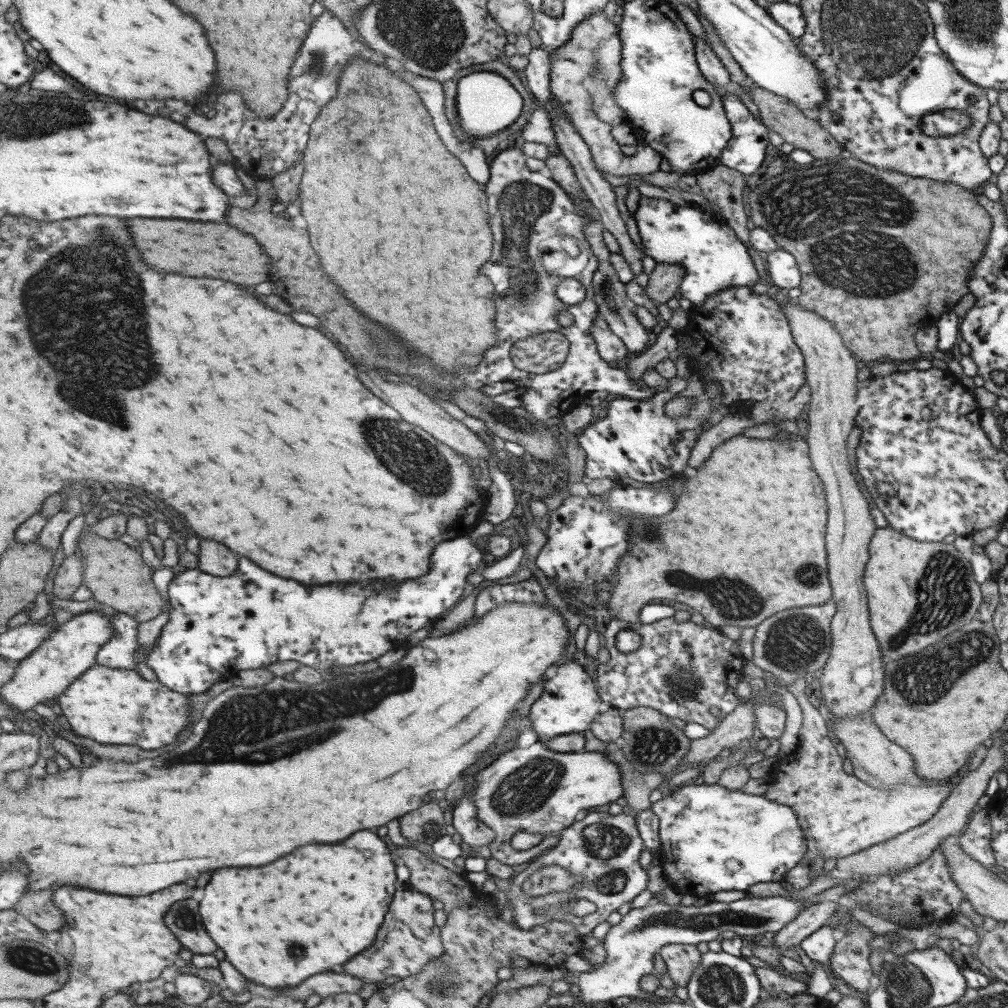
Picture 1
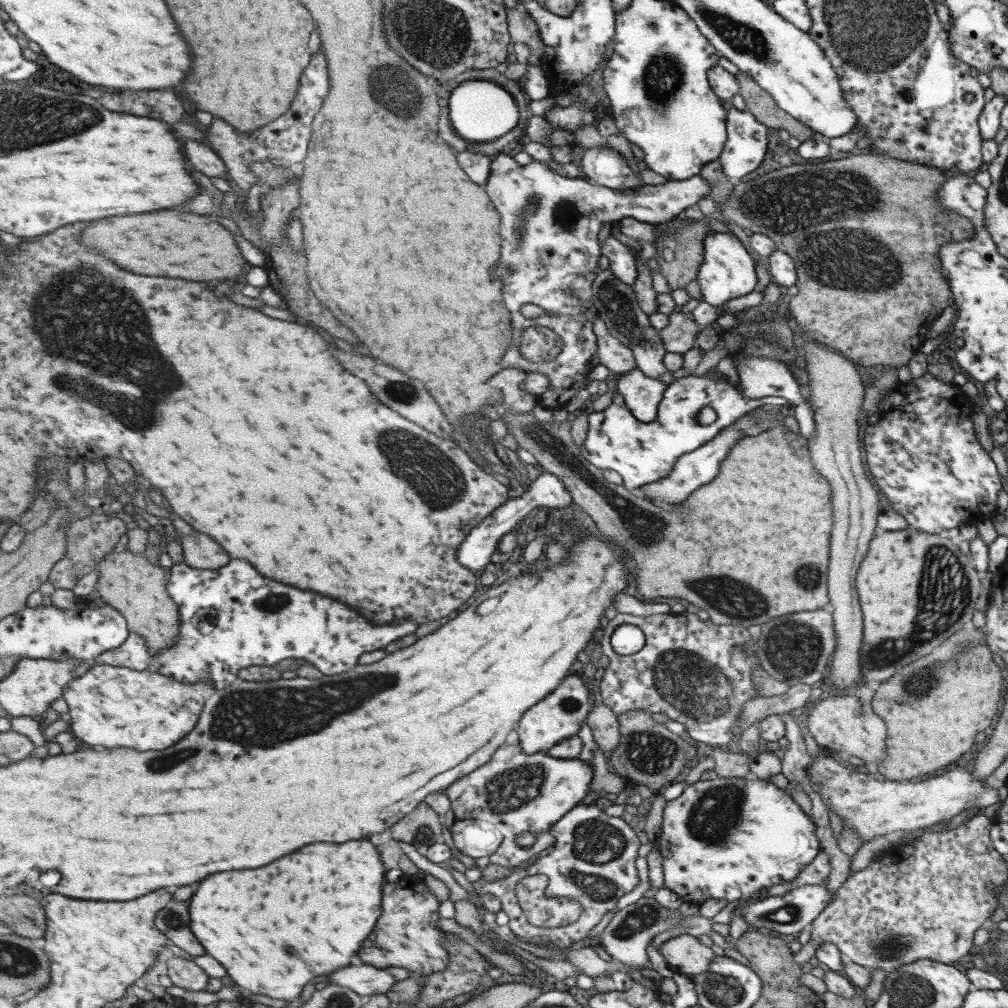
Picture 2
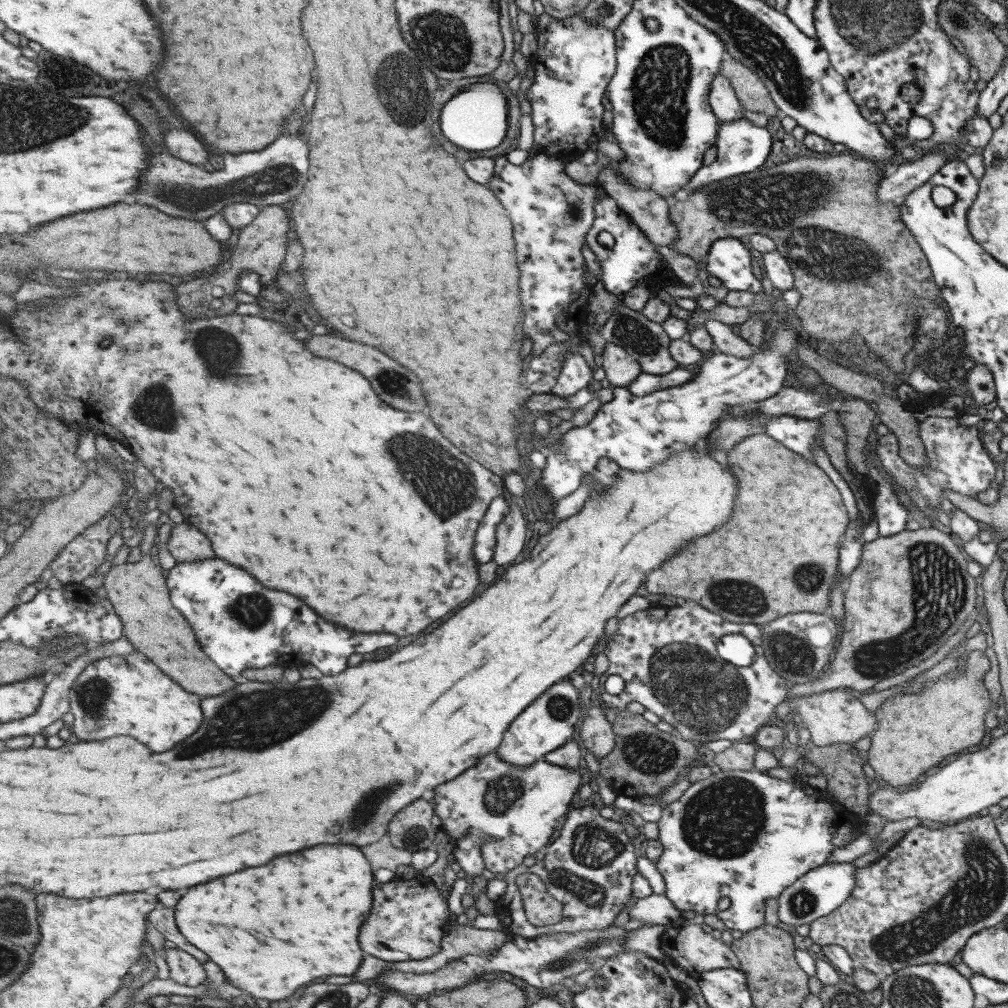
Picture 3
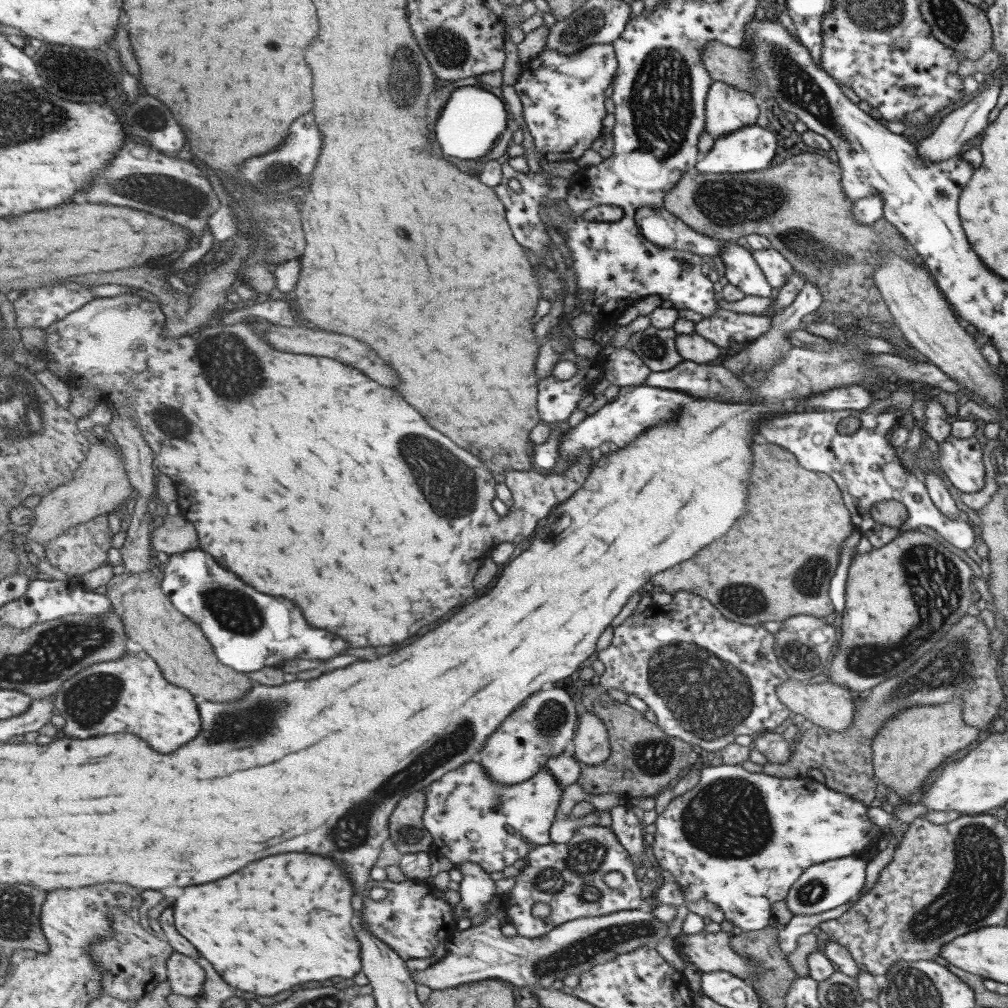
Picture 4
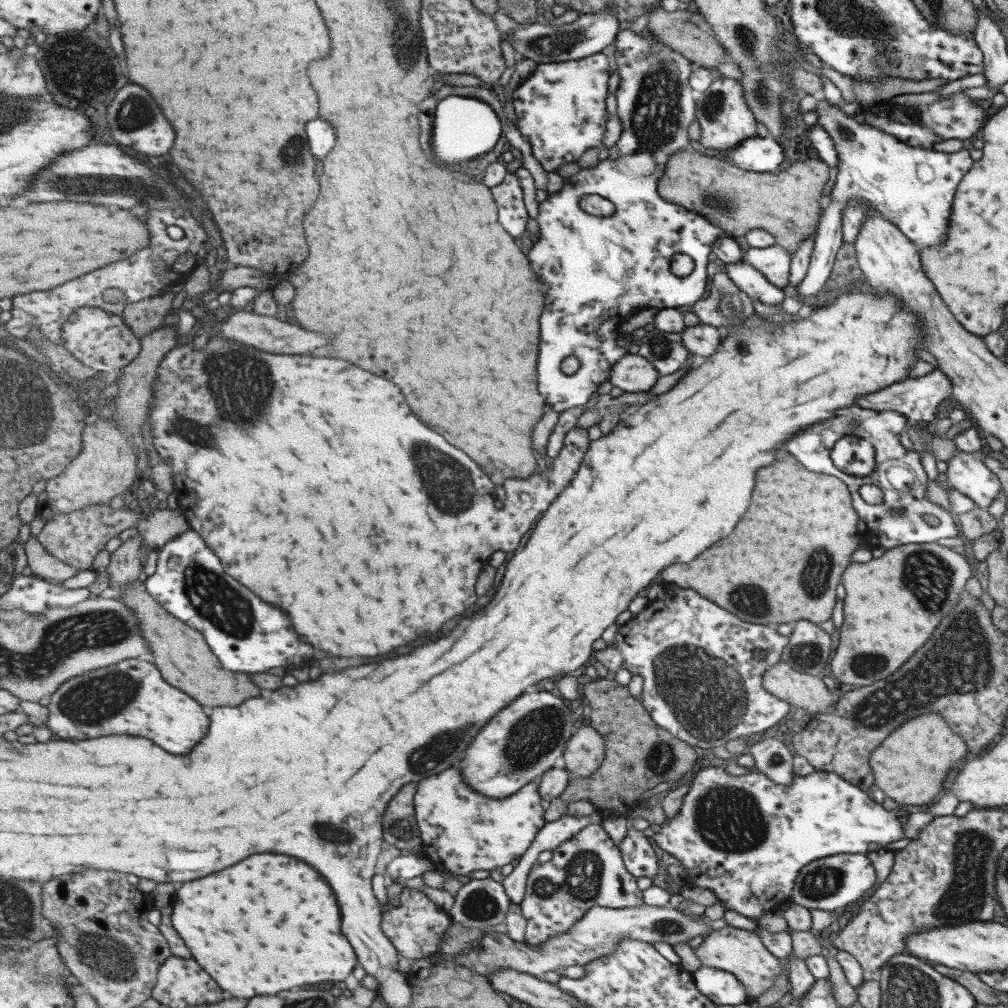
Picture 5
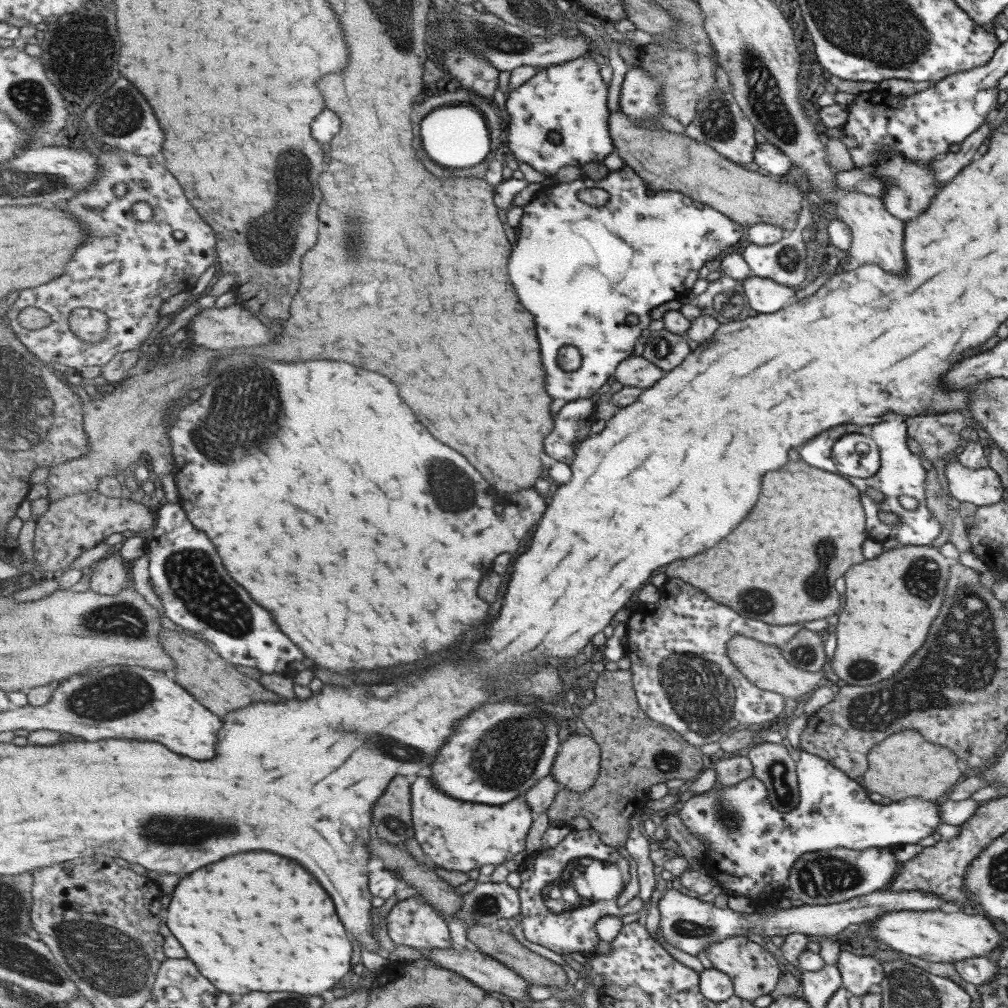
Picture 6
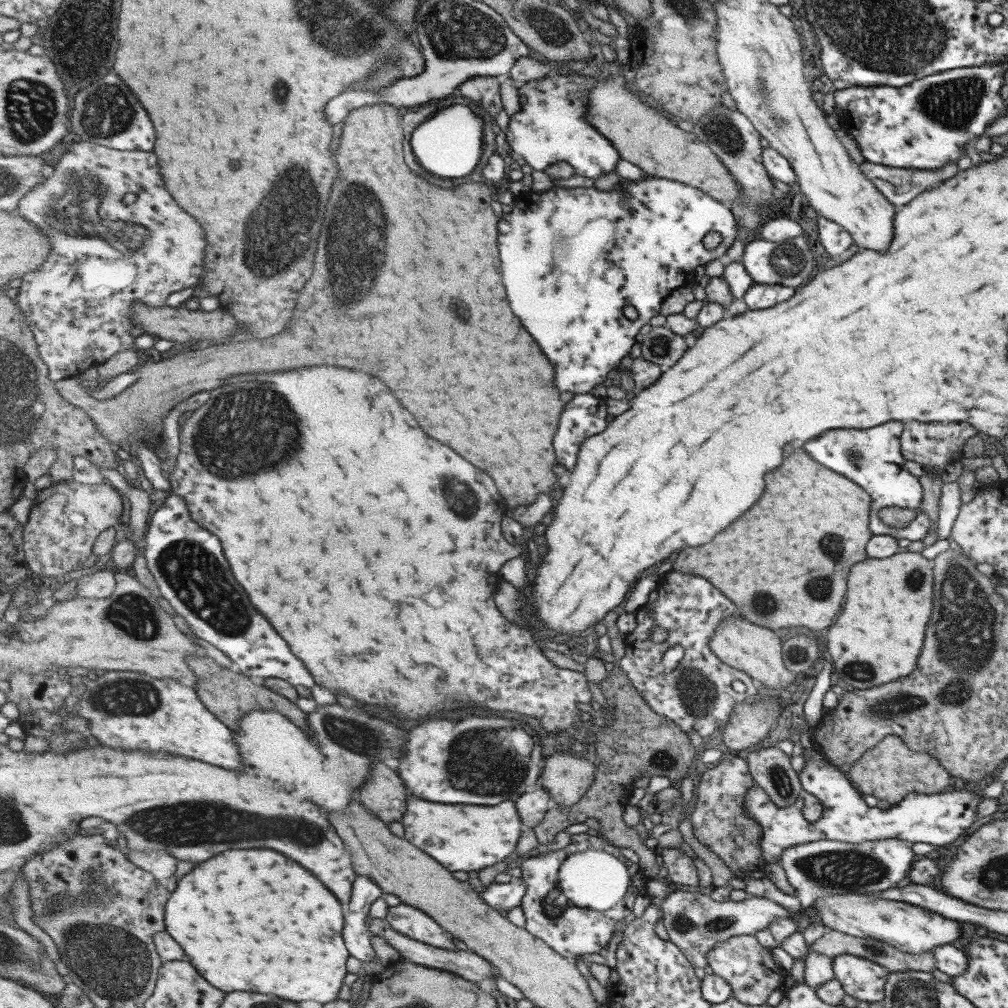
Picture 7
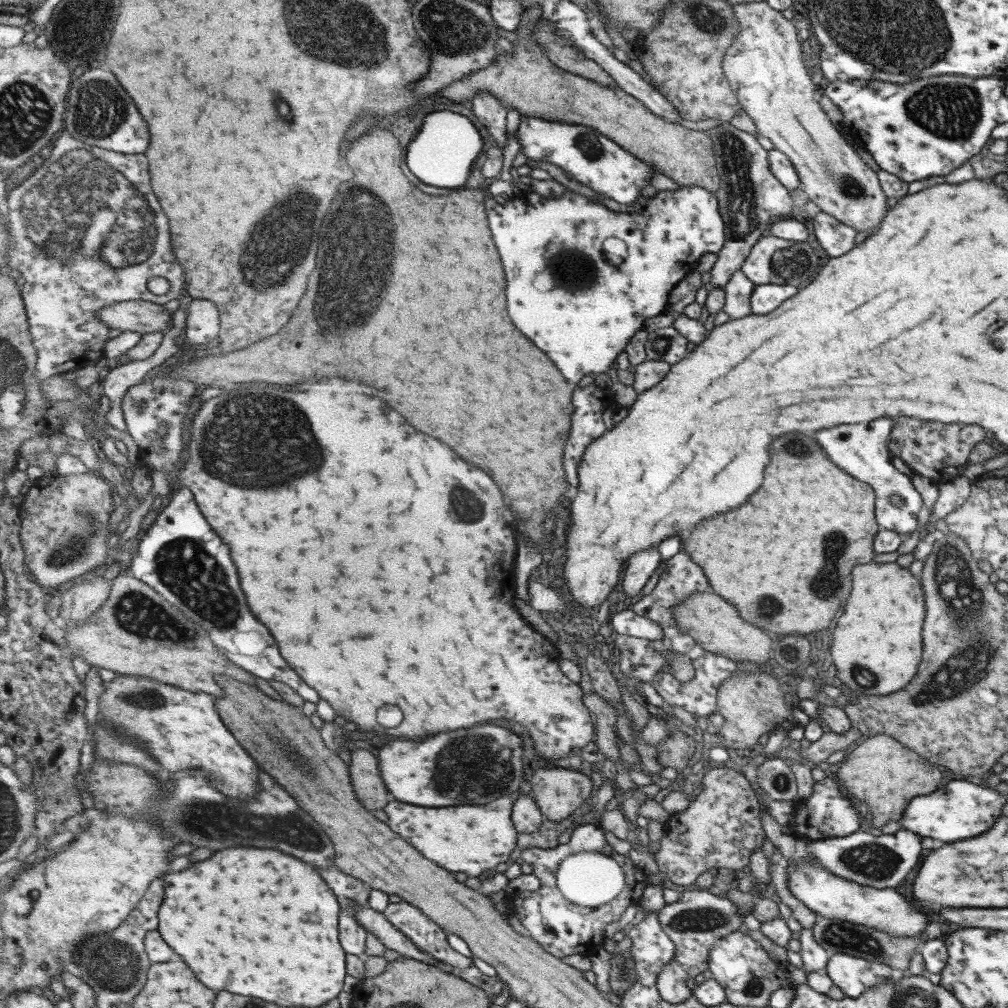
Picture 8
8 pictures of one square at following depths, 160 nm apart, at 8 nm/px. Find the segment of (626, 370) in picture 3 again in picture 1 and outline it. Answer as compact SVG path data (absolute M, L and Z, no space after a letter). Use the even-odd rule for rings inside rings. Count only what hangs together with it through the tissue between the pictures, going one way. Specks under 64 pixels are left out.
M596 316L592 326L592 335L597 343L598 350L601 351L601 356L607 362L617 362L622 366L630 350L624 340L613 332L606 318Z

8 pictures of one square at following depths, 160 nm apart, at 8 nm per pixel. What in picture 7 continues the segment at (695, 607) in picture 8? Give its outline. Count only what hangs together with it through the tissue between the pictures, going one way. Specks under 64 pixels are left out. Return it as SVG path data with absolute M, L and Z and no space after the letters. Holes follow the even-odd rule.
M728 616L718 624L714 636L709 640L710 649L717 658L727 666L740 670L741 674L747 674L749 678L755 678L767 688L784 688L790 686L795 679L804 682L805 675L798 675L783 666L781 654L781 643L777 634L771 629L753 625L741 617Z

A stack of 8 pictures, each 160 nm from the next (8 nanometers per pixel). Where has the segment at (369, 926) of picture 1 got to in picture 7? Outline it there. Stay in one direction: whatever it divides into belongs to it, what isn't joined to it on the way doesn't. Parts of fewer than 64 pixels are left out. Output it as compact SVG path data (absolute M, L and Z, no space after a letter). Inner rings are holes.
M227 850L227 852L211 858L209 862L199 864L191 874L181 878L177 890L169 898L165 922L167 922L167 932L183 946L183 950L191 958L193 966L197 966L197 970L201 970L201 974L205 974L205 978L209 978L209 982L213 982L213 986L217 986L219 990L225 990L225 992L235 992L235 990L263 992L263 994L275 994L275 996L281 996L281 998L293 1000L293 1002L317 1000L323 1006L327 1002L337 1000L339 990L343 988L345 976L347 976L347 960L352 956L343 940L345 914L343 914L343 906L337 900L337 896L313 872L309 872L299 862L283 856L277 850Z

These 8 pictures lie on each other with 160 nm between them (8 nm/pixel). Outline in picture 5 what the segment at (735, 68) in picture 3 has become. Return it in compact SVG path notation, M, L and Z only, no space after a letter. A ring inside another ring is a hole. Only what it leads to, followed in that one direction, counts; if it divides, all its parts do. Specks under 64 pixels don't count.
M684 7L672 12L659 8L651 12L648 28L652 30L651 34L655 34L655 38L661 44L677 50L677 53L683 54L695 64L696 68L709 68L711 66L711 68L717 69L718 64L729 60L725 50L723 50L723 46L719 46L717 38L713 36L712 28L705 22L703 16L697 12L690 12Z

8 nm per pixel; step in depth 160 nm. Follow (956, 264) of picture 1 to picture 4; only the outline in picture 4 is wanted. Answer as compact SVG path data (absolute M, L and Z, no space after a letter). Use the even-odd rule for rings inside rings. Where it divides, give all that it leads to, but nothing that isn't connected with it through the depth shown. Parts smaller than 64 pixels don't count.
M818 151L796 154L775 168L765 167L744 173L713 174L692 168L684 174L677 188L665 197L664 207L693 227L698 234L711 238L731 242L742 240L749 234L765 236L771 243L771 248L789 262L794 272L801 275L804 283L812 282L817 287L821 295L821 304L816 308L815 314L813 312L812 317L828 320L830 314L851 314L855 318L867 318L875 324L894 324L872 277L876 264L880 262L880 250L896 252L908 262L921 262L901 233L887 222L885 217L882 216L870 225L854 221L854 202L846 197L839 181L839 163L831 162L824 153Z

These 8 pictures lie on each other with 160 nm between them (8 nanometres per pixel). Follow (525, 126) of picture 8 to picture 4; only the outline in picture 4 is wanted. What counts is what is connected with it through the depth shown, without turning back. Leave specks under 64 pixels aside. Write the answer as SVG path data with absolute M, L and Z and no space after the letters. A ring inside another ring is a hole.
M594 44L573 54L544 48L535 58L524 65L514 87L522 102L523 118L534 138L536 150L548 162L575 161L591 148L591 144L603 135L605 92L611 86L613 76L618 73L620 63L614 44Z

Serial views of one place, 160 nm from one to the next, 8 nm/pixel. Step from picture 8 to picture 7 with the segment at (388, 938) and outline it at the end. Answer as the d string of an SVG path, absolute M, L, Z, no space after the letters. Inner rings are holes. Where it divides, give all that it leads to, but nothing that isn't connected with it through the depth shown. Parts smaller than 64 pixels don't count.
M389 926L384 928L383 938L399 952L401 960L409 960L429 968L453 972L475 983L483 982L483 980L493 982L496 980L494 969L497 968L475 951L439 948L409 938Z

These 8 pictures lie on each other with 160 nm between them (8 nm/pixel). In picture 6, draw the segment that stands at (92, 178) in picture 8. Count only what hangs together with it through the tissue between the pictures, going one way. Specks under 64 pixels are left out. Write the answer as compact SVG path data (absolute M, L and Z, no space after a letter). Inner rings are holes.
M120 149L115 152L97 151L97 156L102 164L102 172L92 182L92 186L82 190L77 197L57 205L63 210L69 208L71 214L97 230L97 234L93 234L93 238L86 242L81 250L77 250L77 258L73 258L69 263L63 276L45 286L20 291L18 299L4 312L20 341L49 365L57 362L71 368L105 366L117 353L145 349L143 341L147 340L149 332L157 326L161 306L171 296L191 290L199 282L201 274L219 259L219 236L216 230L191 206L181 184L169 170L165 170L151 156L141 156ZM135 202L146 202L151 206L153 217L150 221L139 221L131 214ZM27 306L34 306L48 313L52 320L50 324L41 329L20 326L17 313ZM81 307L102 310L108 314L110 327L104 340L84 342L73 332L72 313Z

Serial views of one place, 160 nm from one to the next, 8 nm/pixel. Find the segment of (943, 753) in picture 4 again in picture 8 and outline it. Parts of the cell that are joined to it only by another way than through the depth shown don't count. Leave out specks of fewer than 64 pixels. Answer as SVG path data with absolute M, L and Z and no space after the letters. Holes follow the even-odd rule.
M886 734L872 735L853 745L846 754L846 760L836 771L837 782L853 800L867 802L871 824L877 828L889 820L899 820L905 804L913 796L929 794L941 782L941 772L927 760L917 758L909 747Z

